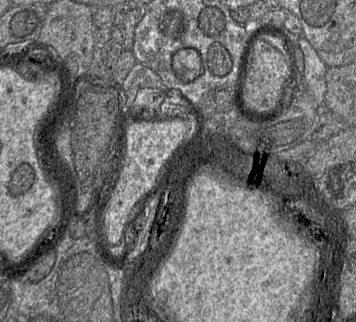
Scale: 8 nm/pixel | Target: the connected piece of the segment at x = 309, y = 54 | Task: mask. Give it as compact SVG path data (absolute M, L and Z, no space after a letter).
M304 36L299 37L299 46L304 56L305 83L316 103L323 108L326 93L325 75L328 67Z

